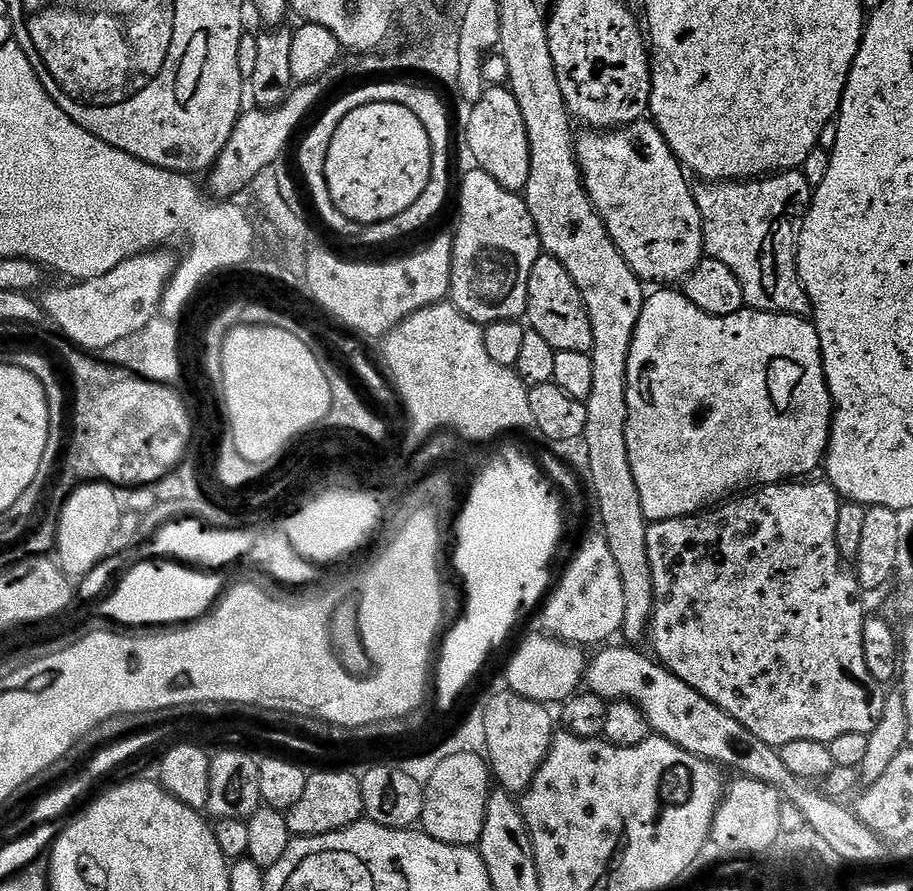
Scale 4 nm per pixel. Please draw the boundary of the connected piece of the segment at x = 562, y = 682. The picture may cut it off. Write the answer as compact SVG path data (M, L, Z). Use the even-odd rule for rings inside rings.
M539 634L528 636L508 664L507 687L522 698L530 698L545 706L559 705L581 691L586 680L585 649L575 644L565 644L555 636Z

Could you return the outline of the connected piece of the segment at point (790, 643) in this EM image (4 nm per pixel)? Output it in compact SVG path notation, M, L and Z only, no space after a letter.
M812 482L765 484L759 490L729 499L723 506L713 507L703 514L649 523L646 534L646 550L650 554L650 570L656 595L656 608L652 612L650 629L651 651L655 659L678 678L682 678L686 686L710 698L714 706L738 718L738 722L742 722L742 726L746 726L750 734L778 749L786 746L786 742L822 742L829 745L834 738L842 738L842 734L867 736L874 730L874 726L878 726L884 713L885 689L874 682L874 674L866 670L866 658L862 655L862 626L866 619L864 604L859 600L862 589L855 571L842 559L835 541L842 497L827 482L808 483Z

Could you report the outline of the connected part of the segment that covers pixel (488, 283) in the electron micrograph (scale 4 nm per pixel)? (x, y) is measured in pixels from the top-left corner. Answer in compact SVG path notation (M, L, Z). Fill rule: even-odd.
M472 166L460 180L460 221L452 236L452 290L450 302L466 318L487 326L503 320L520 320L528 311L530 270L542 254L538 230L523 195L506 190L486 170Z

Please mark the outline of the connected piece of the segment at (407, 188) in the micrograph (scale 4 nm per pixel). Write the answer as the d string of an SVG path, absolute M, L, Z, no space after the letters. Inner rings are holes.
M378 102L377 104L359 106L358 110L351 111L346 118L338 125L335 131L333 141L330 142L329 153L326 154L326 186L330 186L330 198L334 198L334 206L350 218L358 226L367 226L376 223L386 222L387 219L395 218L404 210L409 209L422 198L423 191L426 190L427 184L431 178L431 144L430 137L426 134L426 129L419 122L417 115L411 110L406 110L406 106L394 105L390 102Z

